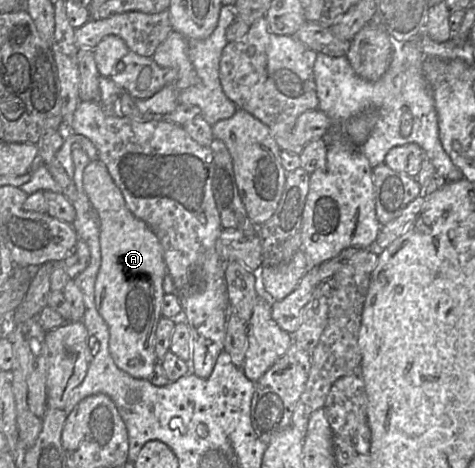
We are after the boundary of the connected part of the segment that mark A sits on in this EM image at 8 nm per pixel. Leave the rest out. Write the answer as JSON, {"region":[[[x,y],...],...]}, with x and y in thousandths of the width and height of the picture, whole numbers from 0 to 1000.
{"region":[[[208,342],[185,348],[175,368],[175,402],[208,472],[213,564],[200,600],[200,652],[229,701],[229,752],[242,780],[274,803],[314,812],[331,776],[328,701],[341,677],[343,603],[352,588],[341,526],[318,487],[269,447],[255,408]]]}

